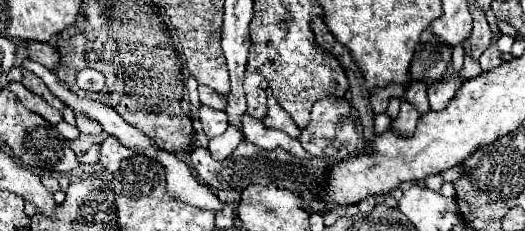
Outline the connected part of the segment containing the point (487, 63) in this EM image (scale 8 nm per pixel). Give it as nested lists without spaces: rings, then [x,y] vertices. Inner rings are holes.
[[[496,31],[496,39],[490,43],[490,47],[480,55],[480,67],[484,69],[484,71],[490,71],[490,69],[496,69],[498,65],[502,65],[504,63],[504,59],[502,59],[502,51],[498,49],[498,39],[502,37],[502,33],[500,31]]]

